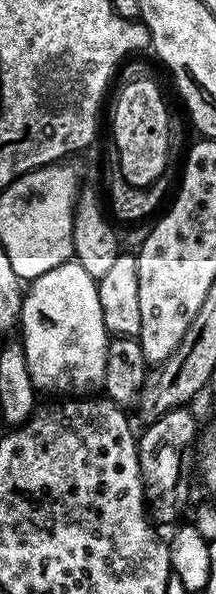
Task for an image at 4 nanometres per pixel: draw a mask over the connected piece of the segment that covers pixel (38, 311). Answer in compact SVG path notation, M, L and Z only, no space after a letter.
M76 259L28 282L21 298L20 333L27 371L31 371L33 385L42 394L80 399L96 394L104 386L111 337L105 332L103 311L99 311L96 280Z

